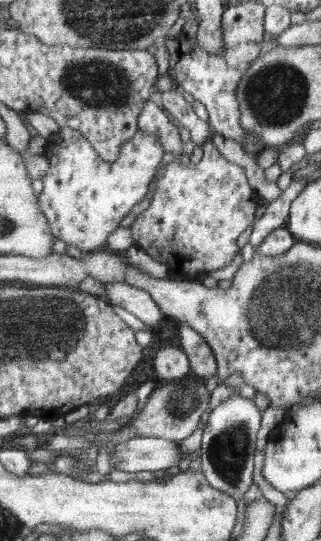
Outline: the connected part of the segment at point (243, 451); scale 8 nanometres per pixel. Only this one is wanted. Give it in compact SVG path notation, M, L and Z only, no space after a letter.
M235 392L231 398L217 405L208 412L207 422L202 427L203 435L199 458L207 481L217 490L230 494L237 500L243 500L253 484L255 470L255 450L257 450L257 434L261 428L263 413L257 408L254 400L241 398Z

